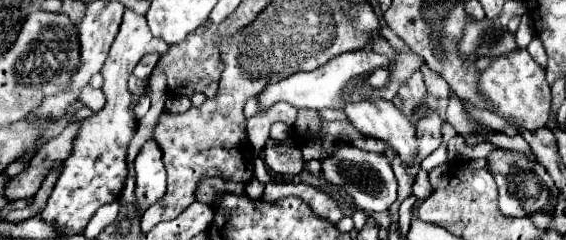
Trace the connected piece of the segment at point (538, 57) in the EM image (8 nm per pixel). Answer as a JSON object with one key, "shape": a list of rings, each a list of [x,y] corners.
{"shape":[[[535,37],[535,39],[529,43],[527,51],[529,51],[529,55],[531,55],[531,57],[541,65],[541,67],[545,67],[547,57],[545,57],[545,49],[543,49],[543,43],[541,43],[541,39],[539,39],[539,37]]]}

